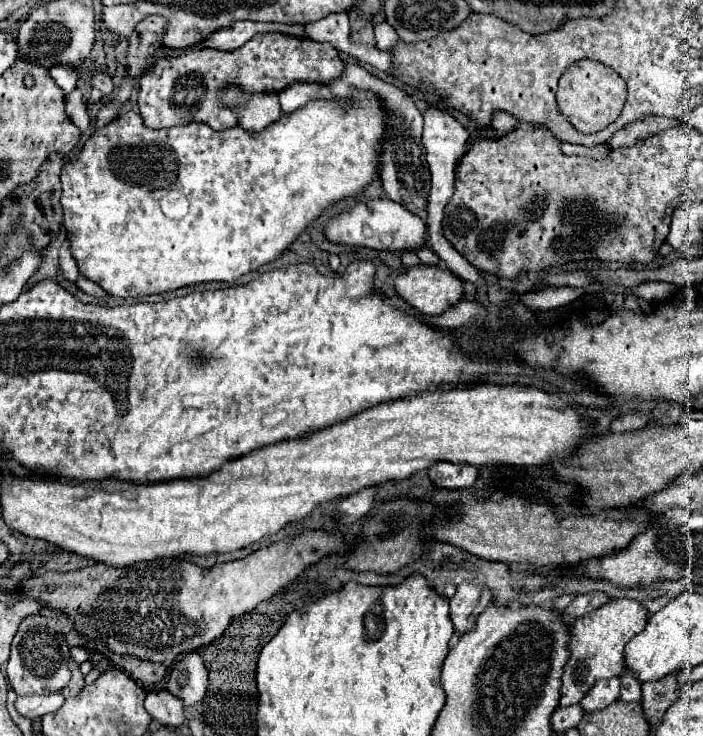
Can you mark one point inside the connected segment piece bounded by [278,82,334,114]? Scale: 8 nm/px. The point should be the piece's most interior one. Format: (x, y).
(297, 95)

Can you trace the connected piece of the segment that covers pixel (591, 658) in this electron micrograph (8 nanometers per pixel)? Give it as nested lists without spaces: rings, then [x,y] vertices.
[[[610,600],[598,610],[574,620],[570,624],[568,634],[570,634],[570,658],[564,666],[564,676],[562,676],[562,690],[560,690],[560,706],[572,706],[578,704],[588,690],[604,678],[620,676],[626,666],[624,666],[624,646],[644,630],[648,622],[648,612],[644,606],[640,606],[636,600]]]

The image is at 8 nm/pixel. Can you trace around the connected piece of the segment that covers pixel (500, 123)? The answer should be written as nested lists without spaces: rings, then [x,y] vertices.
[[[496,112],[494,120],[492,120],[492,128],[496,130],[498,136],[504,136],[516,128],[516,118],[506,112]]]

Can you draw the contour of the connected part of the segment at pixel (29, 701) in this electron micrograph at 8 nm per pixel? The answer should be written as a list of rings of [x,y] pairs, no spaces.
[[[60,692],[54,694],[46,694],[46,696],[18,696],[16,698],[16,710],[20,716],[24,718],[42,718],[48,712],[58,710],[64,704],[64,698]]]

